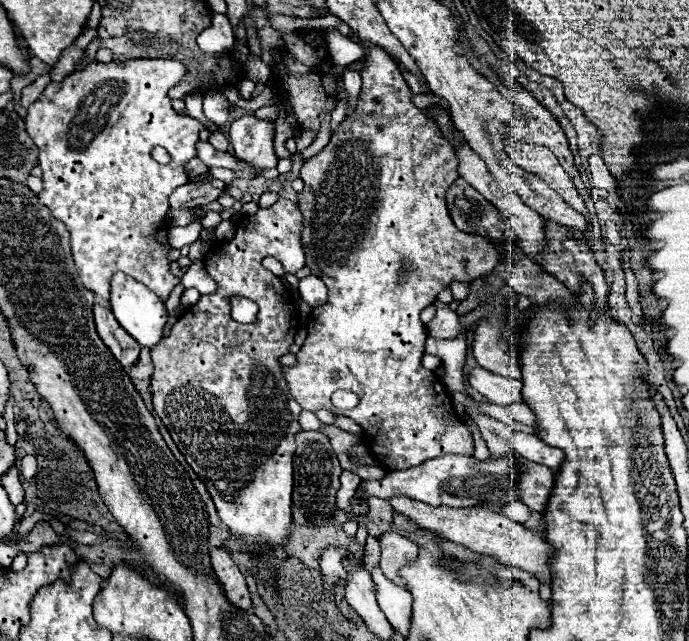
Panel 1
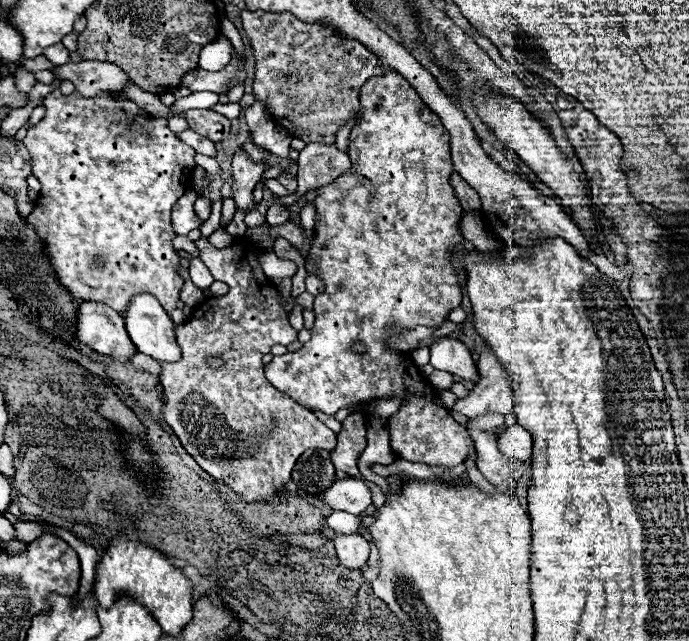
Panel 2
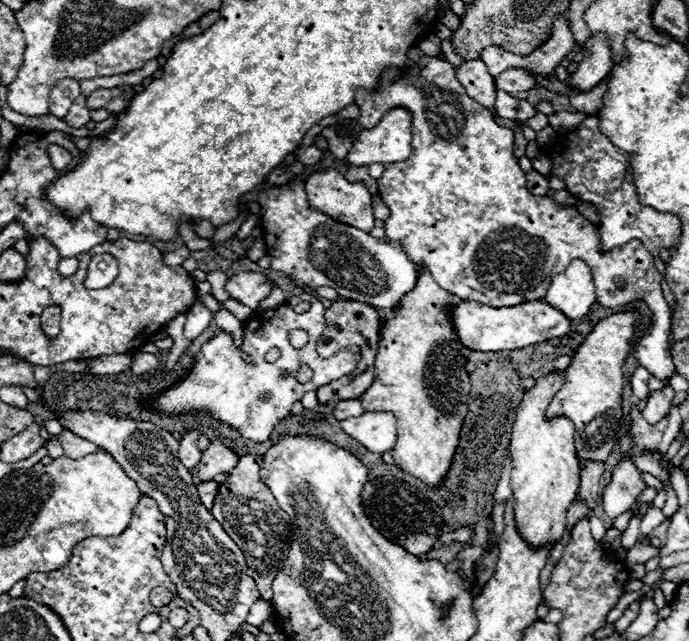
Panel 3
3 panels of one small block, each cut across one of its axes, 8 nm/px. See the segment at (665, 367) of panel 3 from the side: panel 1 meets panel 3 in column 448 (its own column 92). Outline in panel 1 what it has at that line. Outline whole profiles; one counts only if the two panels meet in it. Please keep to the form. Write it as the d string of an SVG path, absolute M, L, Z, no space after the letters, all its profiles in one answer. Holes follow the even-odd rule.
M136 58L136 60L130 60L126 64L116 64L116 62L110 62L110 64L90 64L86 70L82 72L74 72L70 74L68 78L64 78L62 82L50 82L44 90L44 94L40 96L38 102L34 102L30 108L28 108L28 118L26 118L26 132L28 136L34 140L34 144L38 146L38 166L42 168L42 182L44 182L44 190L38 194L40 202L44 202L44 206L48 206L52 210L52 216L58 218L60 222L64 222L64 226L68 228L70 232L70 250L72 250L72 260L76 264L76 270L80 274L80 280L84 282L84 288L92 290L96 296L100 296L104 302L110 300L110 280L112 280L112 274L116 272L124 272L132 278L136 278L138 282L142 282L144 286L148 286L154 294L158 294L162 300L168 300L172 290L180 284L180 278L174 276L170 272L170 260L168 260L168 252L172 250L172 246L168 244L168 228L166 226L166 212L170 210L168 206L168 198L172 194L172 190L176 190L178 186L184 186L188 184L188 176L184 172L184 166L186 162L190 162L192 158L196 158L196 142L198 142L198 132L204 130L204 124L194 120L194 118L186 118L186 116L180 116L172 106L170 106L170 98L168 98L168 90L186 74L186 68L178 62L178 60L162 60L162 58L156 58L156 60L146 60L146 58ZM156 146L162 146L168 150L170 154L170 164L158 164L150 152L156 148Z

